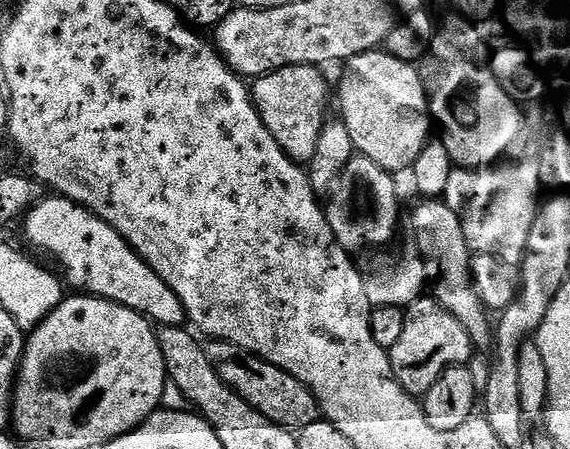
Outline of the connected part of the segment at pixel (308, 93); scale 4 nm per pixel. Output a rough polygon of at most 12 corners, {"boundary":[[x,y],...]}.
{"boundary":[[289,66],[253,79],[264,128],[309,163],[326,123],[326,78]]}

